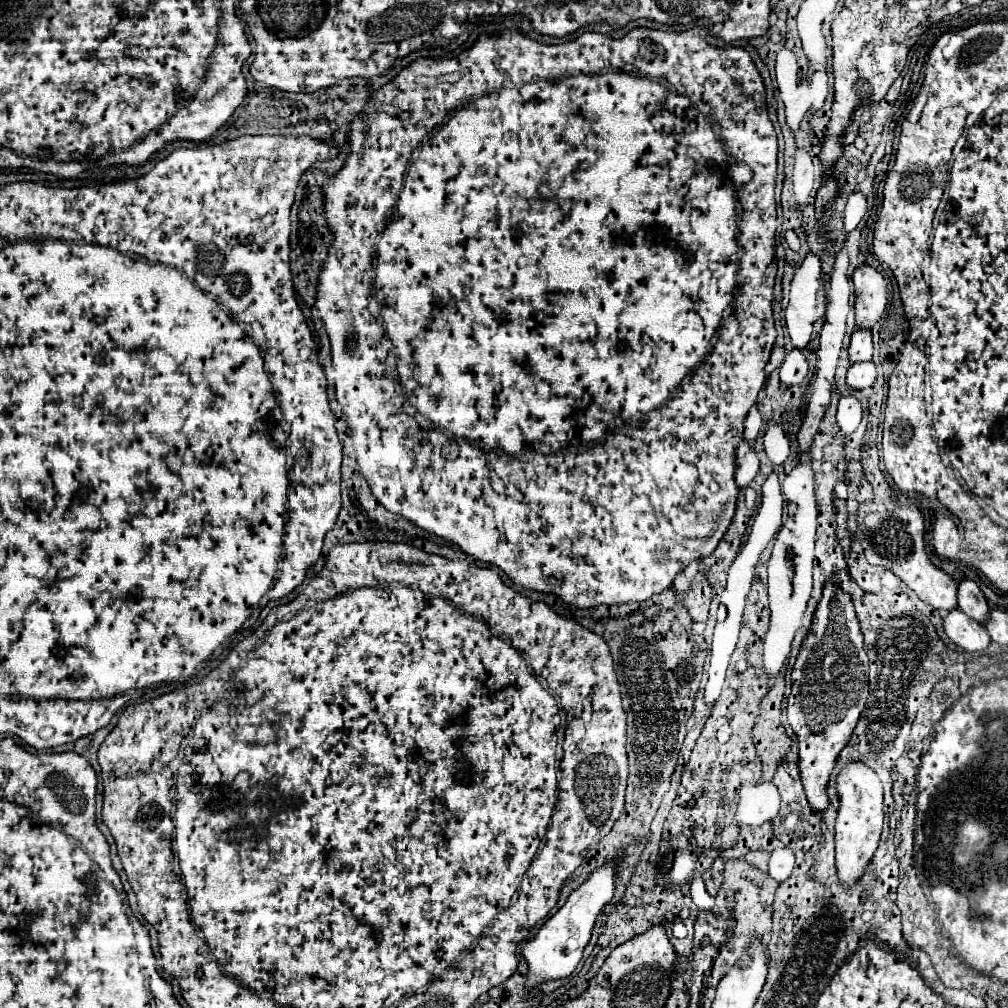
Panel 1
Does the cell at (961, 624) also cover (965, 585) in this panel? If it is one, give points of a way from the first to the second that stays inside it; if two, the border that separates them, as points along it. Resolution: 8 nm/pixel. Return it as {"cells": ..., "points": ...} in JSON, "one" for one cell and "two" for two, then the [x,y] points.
{"cells":"two","points":[[958,609],[962,610],[962,612],[964,612],[964,614],[967,614],[970,618],[972,618],[972,620],[978,622],[978,624],[985,625]]}

